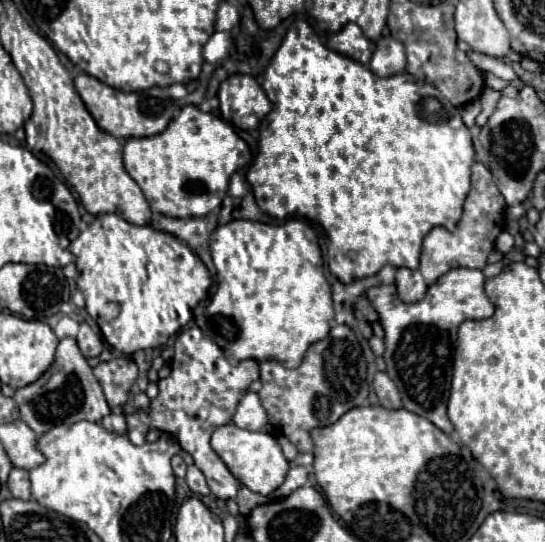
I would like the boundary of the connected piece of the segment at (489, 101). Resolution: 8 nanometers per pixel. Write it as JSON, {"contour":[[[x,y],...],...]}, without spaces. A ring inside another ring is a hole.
{"contour":[[[486,85],[486,89],[482,91],[482,95],[478,97],[478,101],[480,101],[480,105],[482,105],[482,113],[476,117],[476,125],[484,125],[486,121],[488,121],[488,117],[494,113],[494,109],[496,109],[496,103],[498,103],[498,99],[504,95],[506,91],[504,89],[492,89],[492,87],[488,87]]]}

